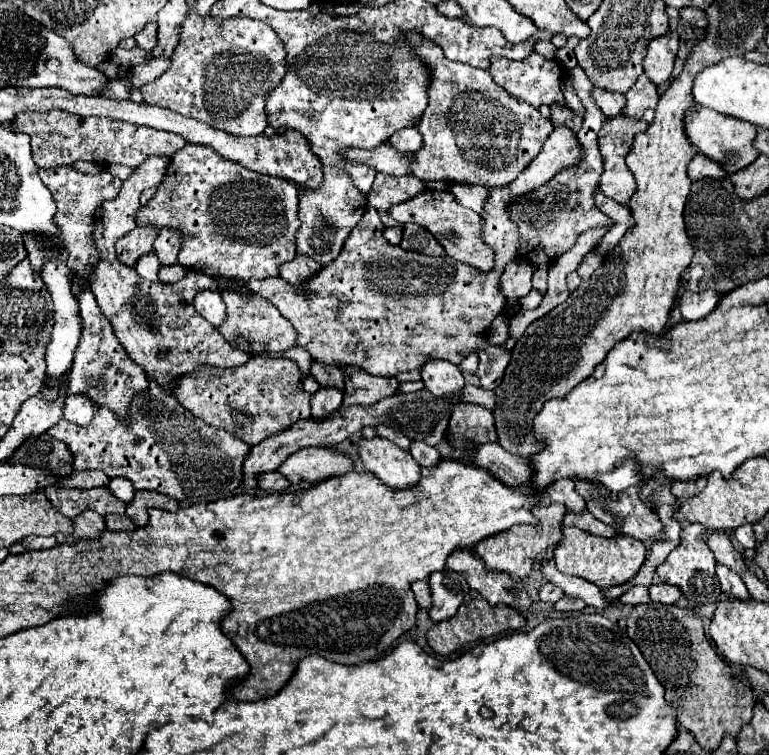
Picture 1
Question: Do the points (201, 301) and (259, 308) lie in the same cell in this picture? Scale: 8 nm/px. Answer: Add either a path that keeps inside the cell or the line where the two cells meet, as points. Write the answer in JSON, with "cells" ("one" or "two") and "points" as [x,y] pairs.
{"cells":"two","points":[[219,290],[220,295],[222,296],[224,303],[226,304],[227,311],[227,319],[225,325],[219,328]]}

